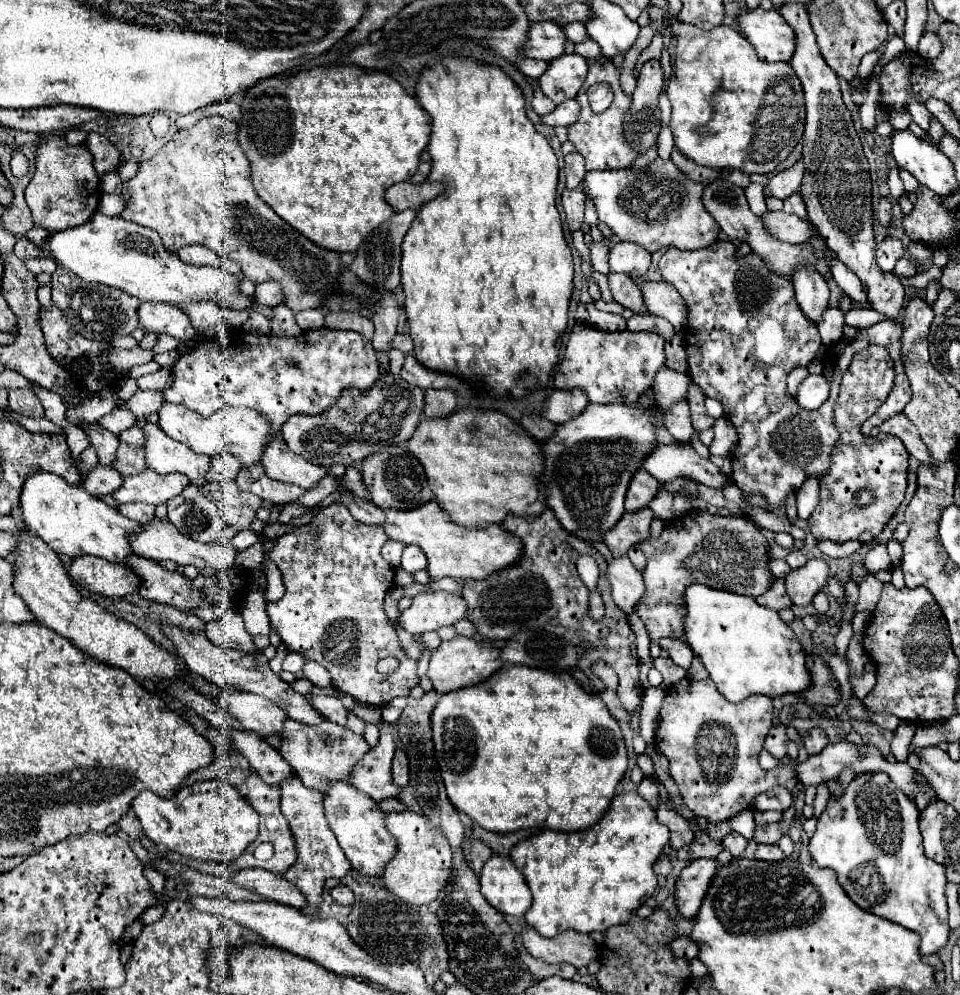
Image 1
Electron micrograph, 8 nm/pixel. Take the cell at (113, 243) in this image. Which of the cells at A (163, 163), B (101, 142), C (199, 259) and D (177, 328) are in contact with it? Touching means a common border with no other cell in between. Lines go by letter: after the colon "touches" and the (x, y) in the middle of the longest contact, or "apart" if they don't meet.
A: touches (150, 229)
B: apart
C: touches (196, 265)
D: touches (160, 301)

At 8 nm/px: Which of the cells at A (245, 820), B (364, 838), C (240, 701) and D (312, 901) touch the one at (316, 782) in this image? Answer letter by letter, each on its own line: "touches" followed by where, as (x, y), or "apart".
A: apart
B: touches (333, 780)
C: touches (283, 727)
D: touches (306, 785)

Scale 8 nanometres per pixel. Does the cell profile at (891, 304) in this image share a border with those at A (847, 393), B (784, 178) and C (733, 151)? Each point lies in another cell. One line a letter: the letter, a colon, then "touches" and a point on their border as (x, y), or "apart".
A: apart
B: touches (803, 175)
C: touches (803, 98)

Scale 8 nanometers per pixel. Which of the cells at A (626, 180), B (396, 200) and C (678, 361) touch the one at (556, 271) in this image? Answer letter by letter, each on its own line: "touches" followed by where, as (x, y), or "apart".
A: apart
B: touches (437, 195)
C: apart

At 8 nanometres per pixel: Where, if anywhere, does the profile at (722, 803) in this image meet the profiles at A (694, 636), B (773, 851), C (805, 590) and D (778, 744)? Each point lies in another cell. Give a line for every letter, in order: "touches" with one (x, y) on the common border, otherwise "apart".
A: touches (733, 701)
B: apart
C: apart
D: touches (766, 737)

